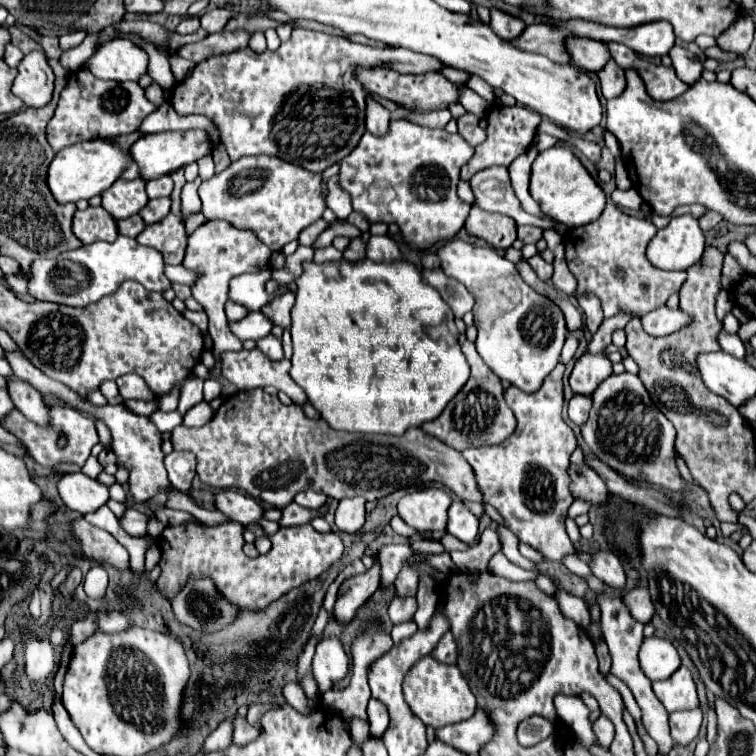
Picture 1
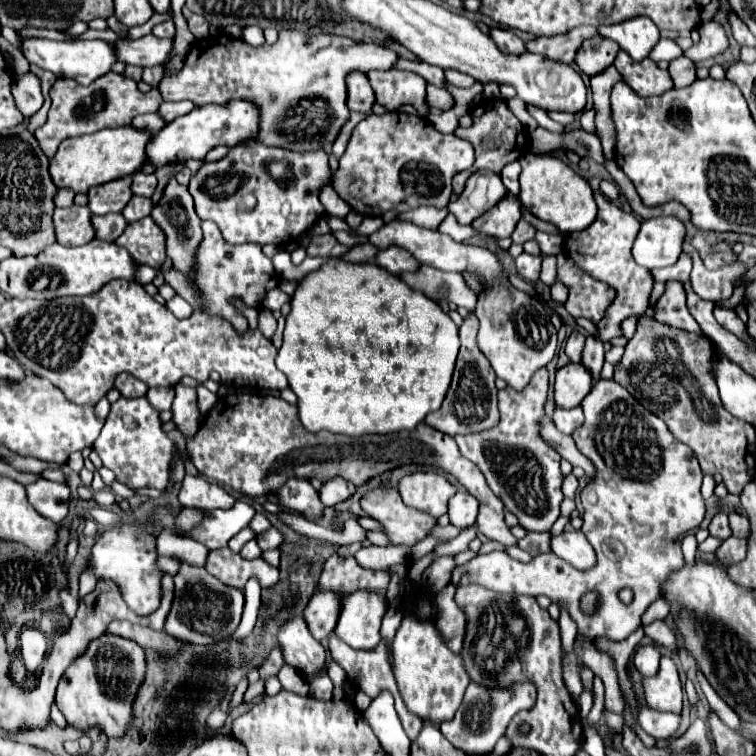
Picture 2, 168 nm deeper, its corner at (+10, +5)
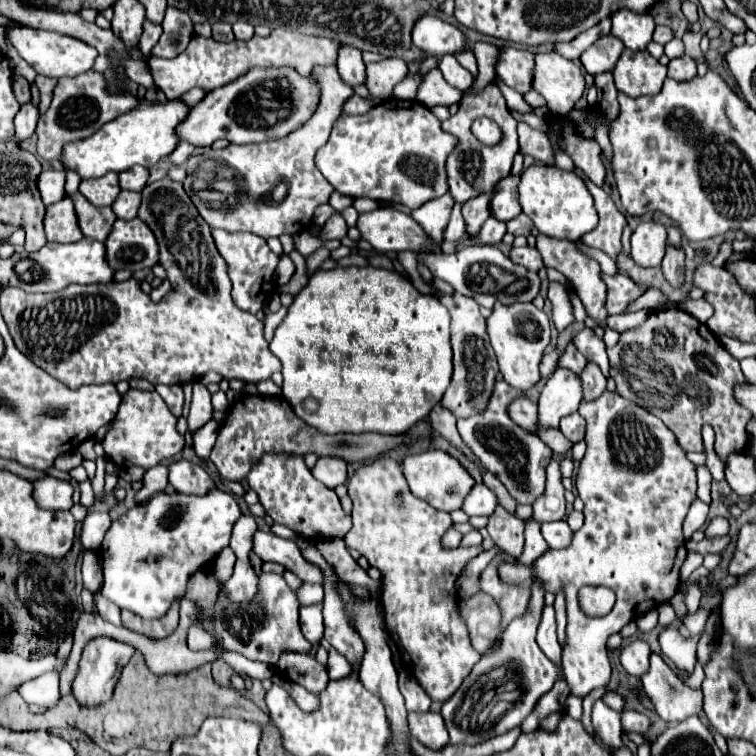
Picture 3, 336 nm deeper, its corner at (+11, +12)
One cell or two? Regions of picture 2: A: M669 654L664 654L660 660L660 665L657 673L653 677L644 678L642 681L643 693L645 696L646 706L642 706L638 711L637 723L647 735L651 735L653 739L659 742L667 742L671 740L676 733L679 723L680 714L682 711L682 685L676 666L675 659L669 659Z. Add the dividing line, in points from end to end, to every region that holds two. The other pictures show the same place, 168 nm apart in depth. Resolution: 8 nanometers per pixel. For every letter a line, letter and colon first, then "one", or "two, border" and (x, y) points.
A: two, border (646, 706), (667, 713), (679, 714)

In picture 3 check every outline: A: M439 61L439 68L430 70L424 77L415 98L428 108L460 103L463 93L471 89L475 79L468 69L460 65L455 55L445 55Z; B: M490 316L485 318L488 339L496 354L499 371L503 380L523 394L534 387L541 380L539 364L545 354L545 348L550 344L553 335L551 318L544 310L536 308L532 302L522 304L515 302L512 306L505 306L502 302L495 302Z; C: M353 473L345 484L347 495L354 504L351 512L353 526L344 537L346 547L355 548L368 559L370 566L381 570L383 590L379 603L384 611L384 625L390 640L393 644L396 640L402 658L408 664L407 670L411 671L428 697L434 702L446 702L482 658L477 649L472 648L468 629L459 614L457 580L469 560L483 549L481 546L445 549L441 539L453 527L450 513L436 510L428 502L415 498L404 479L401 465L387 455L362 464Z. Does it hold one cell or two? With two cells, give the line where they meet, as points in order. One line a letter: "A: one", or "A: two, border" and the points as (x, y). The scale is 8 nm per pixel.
A: two, border (438, 69), (449, 83), (463, 92)
B: one
C: one

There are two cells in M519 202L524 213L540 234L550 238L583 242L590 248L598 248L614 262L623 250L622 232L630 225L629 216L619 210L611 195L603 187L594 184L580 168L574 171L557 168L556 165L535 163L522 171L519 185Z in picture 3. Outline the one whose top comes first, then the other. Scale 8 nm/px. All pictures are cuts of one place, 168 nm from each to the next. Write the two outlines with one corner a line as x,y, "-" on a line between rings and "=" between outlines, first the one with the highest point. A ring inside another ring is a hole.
537,162
522,171
518,193
522,213
532,220
540,234
580,243
582,235
594,230
598,225
599,214
592,194
575,172
=
575,167
573,172
585,182
599,214
596,228
583,234
580,242
590,248
602,250
616,262
618,255
623,250
622,232
626,225
631,224
629,216
625,214
625,211
617,208
607,190
590,181
589,176
585,175
585,172
581,171
580,168

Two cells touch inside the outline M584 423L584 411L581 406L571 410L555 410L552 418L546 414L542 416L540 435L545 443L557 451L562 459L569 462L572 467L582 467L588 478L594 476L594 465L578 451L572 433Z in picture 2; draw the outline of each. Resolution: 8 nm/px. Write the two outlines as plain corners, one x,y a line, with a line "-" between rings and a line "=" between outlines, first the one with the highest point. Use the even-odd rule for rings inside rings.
581,406
571,410
555,410
552,420
561,434
572,435
584,423
584,411
=
547,414
542,416
538,426
540,426
540,435
549,445
549,448
556,450
560,457
569,462
572,467
582,467
588,478
594,476
593,463
590,463
589,459
586,459
585,455
578,451
572,435
561,434
555,428
552,418
549,418

